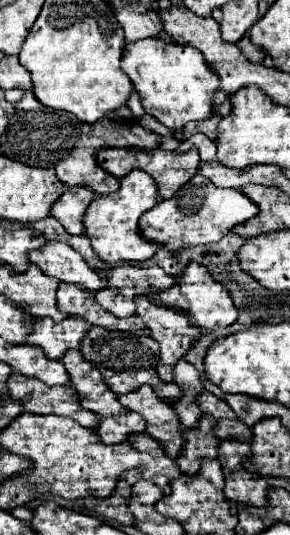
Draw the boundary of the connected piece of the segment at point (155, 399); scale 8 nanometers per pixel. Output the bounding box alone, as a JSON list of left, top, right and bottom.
[116,385,182,459]

